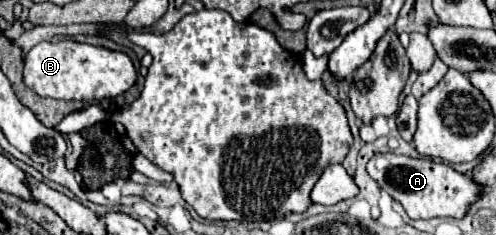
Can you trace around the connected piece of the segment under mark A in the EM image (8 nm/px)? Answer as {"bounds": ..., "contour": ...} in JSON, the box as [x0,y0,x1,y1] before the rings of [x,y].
{"bounds":[367,152,479,218],"contour":[[[393,152],[375,154],[367,162],[369,176],[385,190],[393,200],[397,200],[409,218],[433,218],[433,216],[451,216],[463,218],[469,204],[479,198],[479,186],[471,180],[471,176],[455,172],[451,166],[443,162],[435,162],[431,158],[409,158]]]}

